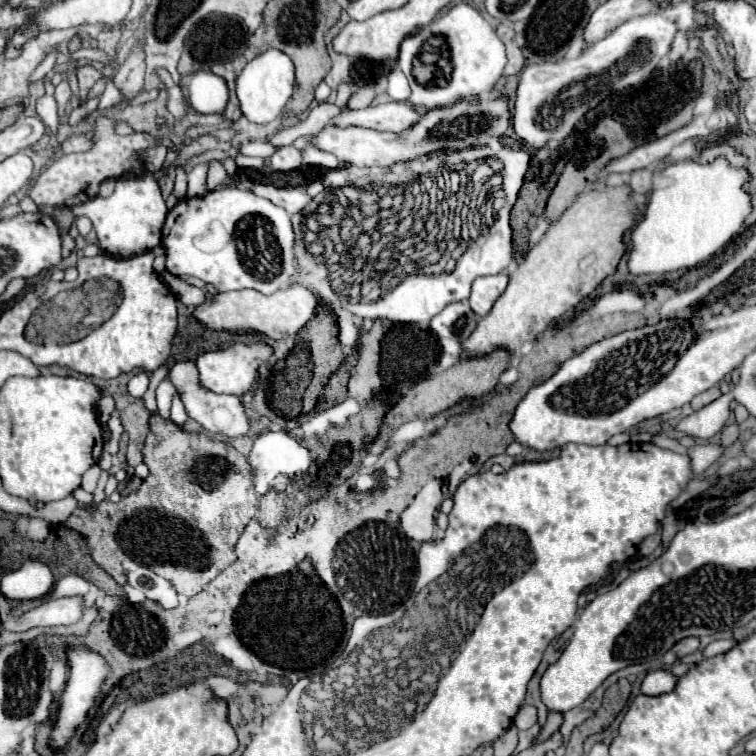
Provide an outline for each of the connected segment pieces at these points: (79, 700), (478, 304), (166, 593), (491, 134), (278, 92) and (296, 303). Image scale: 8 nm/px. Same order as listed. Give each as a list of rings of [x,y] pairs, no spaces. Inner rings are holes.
[[[71,649],[69,651],[69,665],[71,665],[71,677],[67,681],[63,695],[61,695],[59,719],[57,719],[57,723],[53,725],[53,731],[51,731],[51,745],[53,747],[65,747],[67,745],[67,741],[75,733],[75,727],[85,721],[85,715],[93,707],[93,701],[95,701],[95,697],[101,689],[101,683],[103,683],[105,675],[109,673],[109,665],[105,663],[105,659],[99,653],[87,651],[87,649],[83,649],[83,651]]]
[[[505,273],[493,275],[493,277],[477,277],[473,281],[473,289],[471,289],[471,297],[467,303],[471,305],[471,309],[477,315],[487,315],[493,307],[493,303],[497,301],[497,297],[505,291],[509,283],[509,277]]]
[[[139,565],[137,569],[127,573],[127,583],[135,589],[139,589],[147,599],[155,601],[157,605],[161,605],[163,609],[173,609],[179,605],[177,601],[177,593],[175,587],[165,581],[163,577],[155,575],[149,567]]]
[[[475,97],[471,101],[459,101],[453,107],[441,107],[427,111],[421,121],[405,131],[403,135],[381,133],[365,127],[337,127],[327,125],[315,137],[313,145],[321,151],[333,153],[341,163],[357,165],[357,167],[391,167],[399,161],[409,161],[425,153],[443,151],[443,149],[467,149],[475,145],[485,145],[489,139],[503,137],[509,127],[509,111],[507,101],[503,97]]]
[[[269,49],[265,53],[261,53],[259,57],[255,57],[253,61],[247,63],[247,67],[241,71],[241,75],[237,77],[237,99],[241,103],[241,113],[255,125],[269,125],[271,121],[275,121],[293,91],[293,81],[295,81],[295,73],[293,73],[293,63],[289,61],[289,57],[277,49]]]
[[[293,283],[285,287],[283,291],[261,295],[253,289],[243,291],[229,291],[229,293],[217,293],[211,299],[207,299],[203,305],[199,305],[191,317],[203,325],[205,329],[213,331],[235,331],[235,333],[259,333],[267,335],[273,341],[285,339],[285,335],[295,335],[299,329],[303,329],[317,313],[317,307],[323,305],[323,299],[309,289]]]

